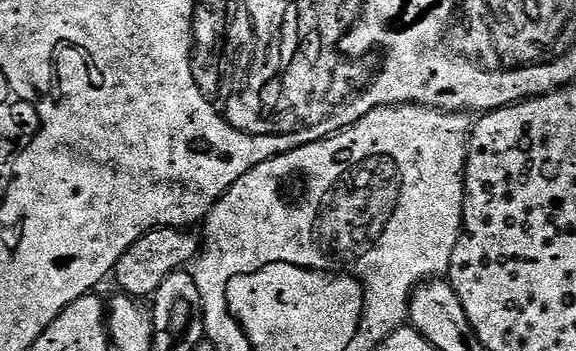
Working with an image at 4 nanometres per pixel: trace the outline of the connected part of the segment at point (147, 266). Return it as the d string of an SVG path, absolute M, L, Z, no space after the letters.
M150 229L139 234L140 237L120 258L114 261L116 289L135 299L145 299L159 294L162 283L171 273L181 272L197 260L202 241L195 232L188 229Z

